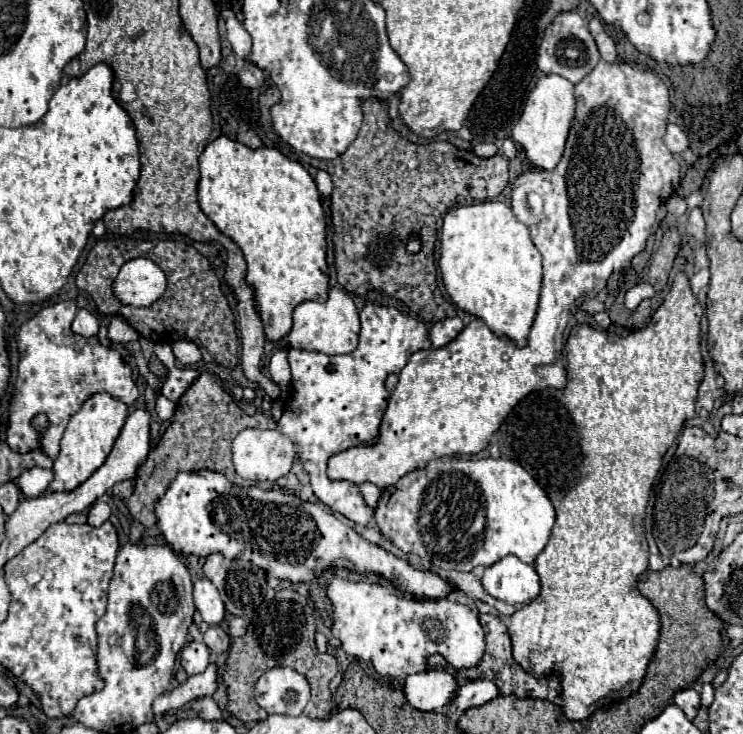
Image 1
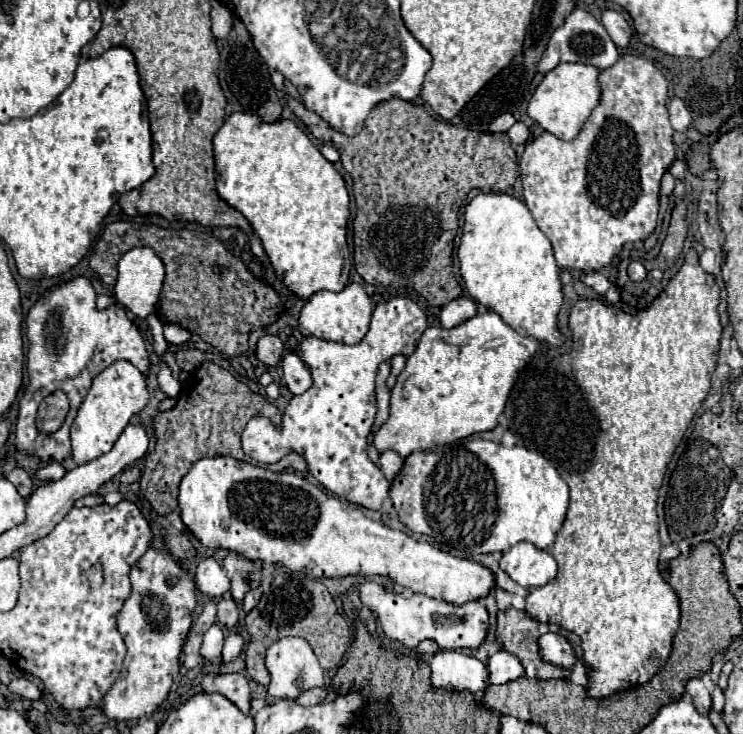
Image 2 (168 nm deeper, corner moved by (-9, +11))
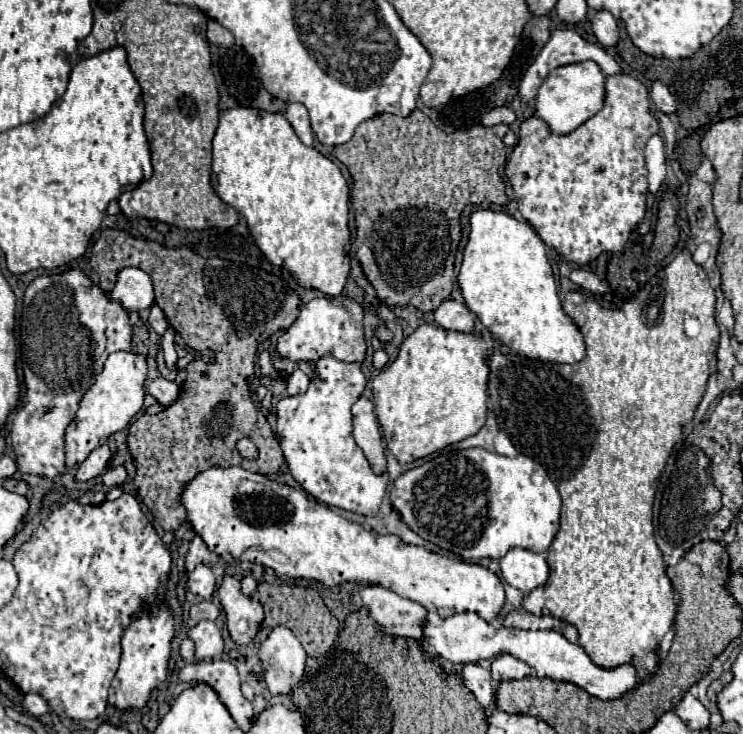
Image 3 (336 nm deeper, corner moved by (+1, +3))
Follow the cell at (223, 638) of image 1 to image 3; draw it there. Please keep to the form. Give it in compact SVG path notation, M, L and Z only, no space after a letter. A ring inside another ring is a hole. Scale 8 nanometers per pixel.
M203 600L203 602L191 606L191 610L189 610L189 622L187 624L189 624L189 628L193 628L201 620L215 620L219 616L219 612L221 610L219 610L219 606L215 602Z

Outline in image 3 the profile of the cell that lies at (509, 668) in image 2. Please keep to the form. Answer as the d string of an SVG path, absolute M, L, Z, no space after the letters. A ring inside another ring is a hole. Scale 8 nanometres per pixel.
M499 654L491 664L491 676L497 682L519 680L519 678L525 678L529 674L531 674L531 668L511 654Z

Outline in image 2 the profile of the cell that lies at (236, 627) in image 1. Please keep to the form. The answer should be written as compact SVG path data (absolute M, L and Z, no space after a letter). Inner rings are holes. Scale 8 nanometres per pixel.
M259 586L259 588L253 588L251 592L247 592L247 596L245 596L245 600L243 600L243 610L245 610L245 612L251 612L251 608L259 602L261 594L263 594L263 588L261 588L261 586Z

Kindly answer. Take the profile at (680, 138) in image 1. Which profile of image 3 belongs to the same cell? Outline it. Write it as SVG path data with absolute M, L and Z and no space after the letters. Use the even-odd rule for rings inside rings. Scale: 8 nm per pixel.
M653 82L651 88L649 88L649 96L651 96L651 102L655 104L655 108L667 116L675 114L675 100L669 92L669 88L661 82Z

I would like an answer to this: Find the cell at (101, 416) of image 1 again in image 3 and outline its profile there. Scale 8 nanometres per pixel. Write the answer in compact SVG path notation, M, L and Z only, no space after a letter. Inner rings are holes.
M113 352L105 360L103 370L97 374L93 386L83 394L75 420L65 430L67 468L81 464L101 442L109 438L109 434L115 434L129 426L129 422L143 406L145 376L147 362L145 356L139 356L137 352Z

